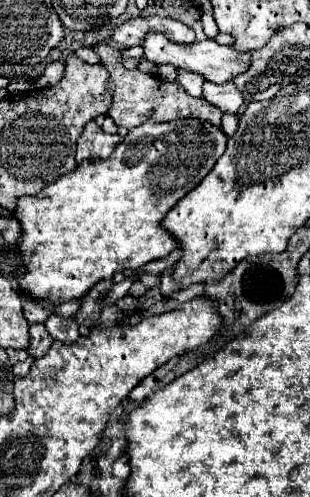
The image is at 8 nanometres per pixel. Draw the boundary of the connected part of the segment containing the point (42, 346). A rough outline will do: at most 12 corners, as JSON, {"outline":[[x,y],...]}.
{"outline":[[44,325],[30,327],[26,349],[34,359],[44,357],[52,345]]}

